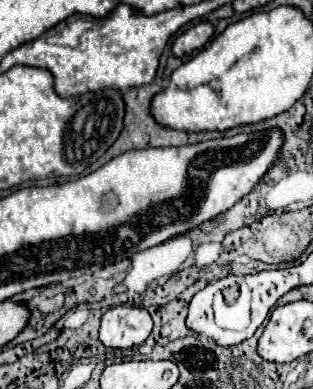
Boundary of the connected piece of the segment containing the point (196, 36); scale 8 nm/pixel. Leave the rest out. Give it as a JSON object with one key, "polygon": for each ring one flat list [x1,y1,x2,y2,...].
{"polygon":[[200,22,200,24,190,26,184,34,180,34,174,40,174,44,172,44,174,56,182,58,186,54,192,54,192,52,204,48,212,40,212,34,214,34,214,28,210,22]]}

